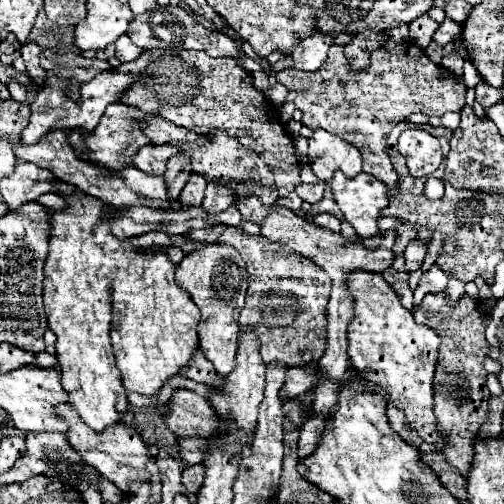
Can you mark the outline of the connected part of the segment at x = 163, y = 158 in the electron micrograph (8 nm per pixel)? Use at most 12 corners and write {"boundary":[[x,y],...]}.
{"boundary":[[172,144],[144,146],[134,158],[142,172],[162,176]]}

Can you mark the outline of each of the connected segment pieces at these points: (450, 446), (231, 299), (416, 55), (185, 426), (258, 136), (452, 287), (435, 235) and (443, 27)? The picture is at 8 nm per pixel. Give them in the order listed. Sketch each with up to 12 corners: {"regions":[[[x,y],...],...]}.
{"regions":[[[428,294],[412,310],[442,344],[434,372],[444,460],[468,476],[488,414],[484,306]],[[230,244],[176,266],[202,312],[200,350],[220,376],[236,366],[248,274]],[[412,42],[354,72],[332,44],[316,72],[276,74],[302,124],[354,144],[362,172],[398,178],[390,126],[460,112],[466,84]],[[172,392],[164,424],[182,438],[224,426],[206,398]],[[148,50],[124,104],[232,134],[282,198],[300,184],[278,110],[234,58]],[[450,278],[444,292],[448,304],[456,306],[464,292],[464,284]],[[432,232],[422,270],[426,270],[440,256],[444,234]],[[450,18],[440,24],[434,40],[446,46],[462,34],[462,24]]]}

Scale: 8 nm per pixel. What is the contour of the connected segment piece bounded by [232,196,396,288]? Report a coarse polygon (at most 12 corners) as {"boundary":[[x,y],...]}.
{"boundary":[[256,196],[232,202],[242,222],[314,260],[332,288],[348,270],[384,272],[396,254],[364,248]]}

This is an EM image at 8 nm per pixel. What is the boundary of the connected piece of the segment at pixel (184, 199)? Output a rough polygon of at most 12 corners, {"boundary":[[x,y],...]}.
{"boundary":[[192,174],[180,194],[182,208],[200,206],[206,178]]}

